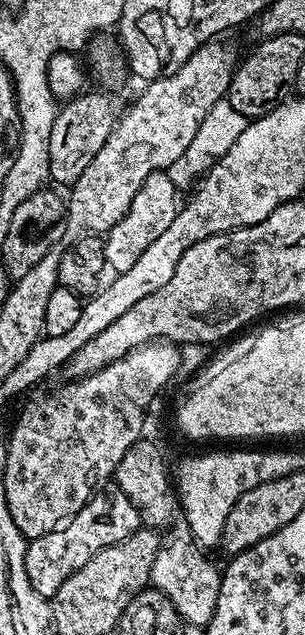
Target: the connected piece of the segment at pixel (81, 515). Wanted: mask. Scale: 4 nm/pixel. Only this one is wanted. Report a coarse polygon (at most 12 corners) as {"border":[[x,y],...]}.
{"border":[[116,489],[28,540],[31,589],[50,600],[95,553],[142,526]]}

